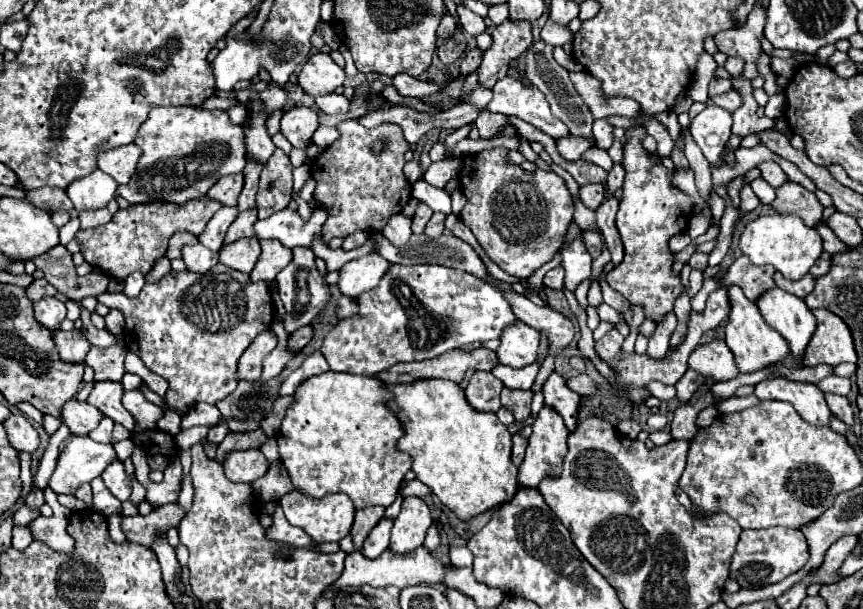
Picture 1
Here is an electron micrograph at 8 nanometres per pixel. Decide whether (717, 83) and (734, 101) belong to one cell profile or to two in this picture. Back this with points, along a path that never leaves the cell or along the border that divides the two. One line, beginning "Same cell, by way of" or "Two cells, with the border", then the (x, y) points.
Two cells, with the border (709, 97), (725, 94), (732, 90)

